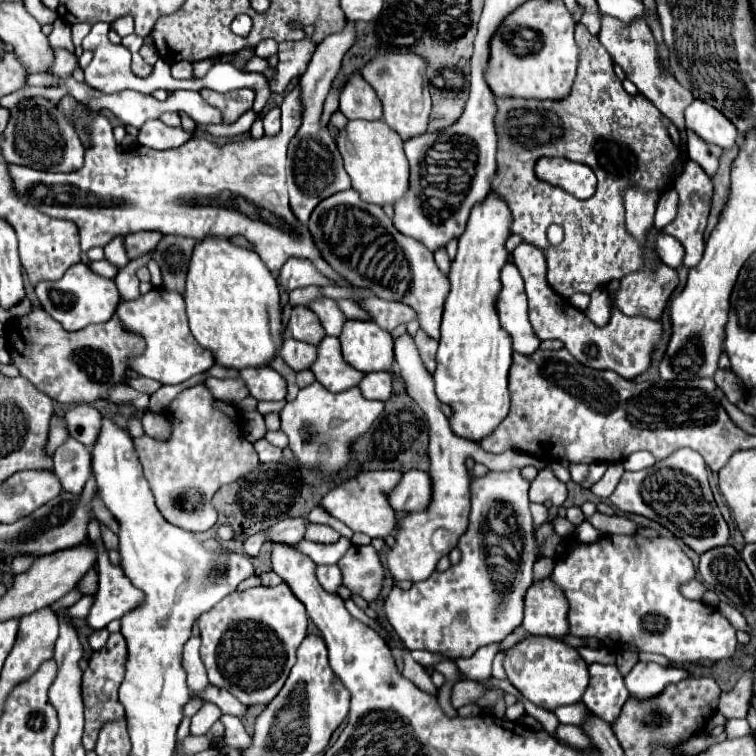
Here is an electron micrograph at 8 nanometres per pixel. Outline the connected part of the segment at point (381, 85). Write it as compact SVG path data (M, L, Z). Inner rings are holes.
M381 54L373 56L361 68L363 78L375 90L383 104L383 120L403 138L413 138L427 132L427 120L431 112L429 82L425 78L425 60L417 54Z

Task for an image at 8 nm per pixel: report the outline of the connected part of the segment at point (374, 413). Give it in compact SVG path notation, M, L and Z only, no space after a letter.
M319 382L301 388L293 402L287 402L281 410L281 430L289 438L289 448L299 462L315 466L325 474L339 472L349 464L349 444L365 434L373 420L383 412L383 402L363 398L359 388L349 388L343 392L329 392Z

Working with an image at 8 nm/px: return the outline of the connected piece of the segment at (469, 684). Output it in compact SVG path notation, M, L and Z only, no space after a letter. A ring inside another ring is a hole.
M465 680L465 682L457 682L453 686L453 692L451 692L451 704L453 708L461 708L465 704L473 704L483 692L487 692L485 686L473 682L473 680Z

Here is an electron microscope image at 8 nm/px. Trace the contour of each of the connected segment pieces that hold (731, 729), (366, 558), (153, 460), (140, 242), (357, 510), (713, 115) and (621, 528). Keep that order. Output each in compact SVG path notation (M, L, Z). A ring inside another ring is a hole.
M729 720L727 722L727 738L733 738L733 736L747 736L749 734L749 724L747 720Z
M351 544L337 566L343 576L343 586L347 586L351 592L363 596L367 602L379 596L385 568L373 546Z
M203 382L179 392L177 398L167 406L167 410L163 414L171 424L171 436L167 440L155 440L155 438L149 438L147 434L133 438L133 440L137 440L137 454L143 464L145 478L155 496L159 512L163 514L163 518L167 522L171 522L183 530L189 530L189 532L205 532L205 530L213 528L217 522L217 510L211 506L213 494L223 484L231 484L257 468L259 460L255 458L255 448L251 442L247 442L243 438L241 428L227 414L223 414L221 410L215 408L215 398ZM191 488L193 488L193 492L201 494L201 508L193 510L193 512L185 512L183 510L183 492L187 492Z
M135 232L135 234L127 234L123 238L129 260L137 260L137 258L149 254L157 246L159 240L161 240L159 232Z
M381 470L381 472L361 472L355 478L349 478L335 486L323 500L321 506L337 520L347 524L353 532L363 532L369 538L387 538L395 532L397 518L391 506L387 506L387 492L395 482L399 482L401 472Z
M693 100L685 108L685 120L687 128L709 144L731 148L737 142L737 130L733 128L733 124L703 100Z
M595 512L589 522L593 524L593 528L597 528L603 534L635 534L637 526L625 518L625 516L605 516L601 512Z

